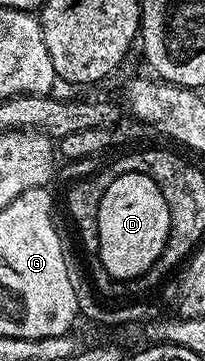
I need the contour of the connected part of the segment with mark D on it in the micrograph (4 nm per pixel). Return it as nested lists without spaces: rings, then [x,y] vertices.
[[[122,173],[115,177],[105,195],[99,200],[97,211],[99,228],[98,264],[109,271],[111,277],[128,281],[140,277],[161,255],[167,246],[167,236],[171,230],[169,207],[161,187],[149,175],[144,173]]]

